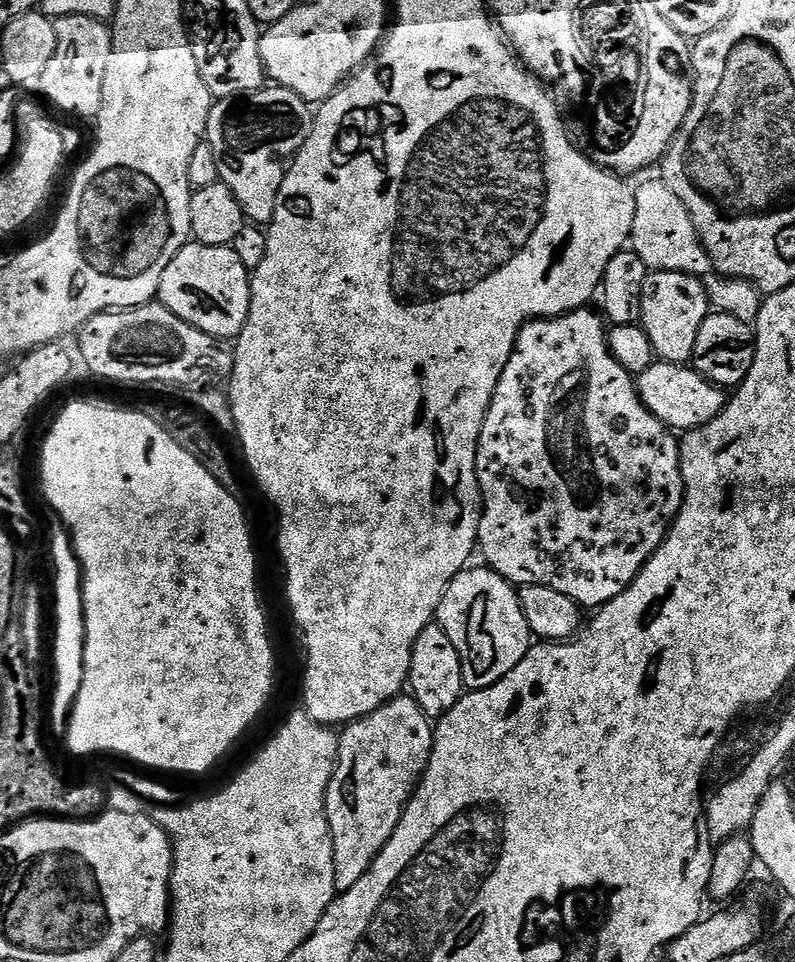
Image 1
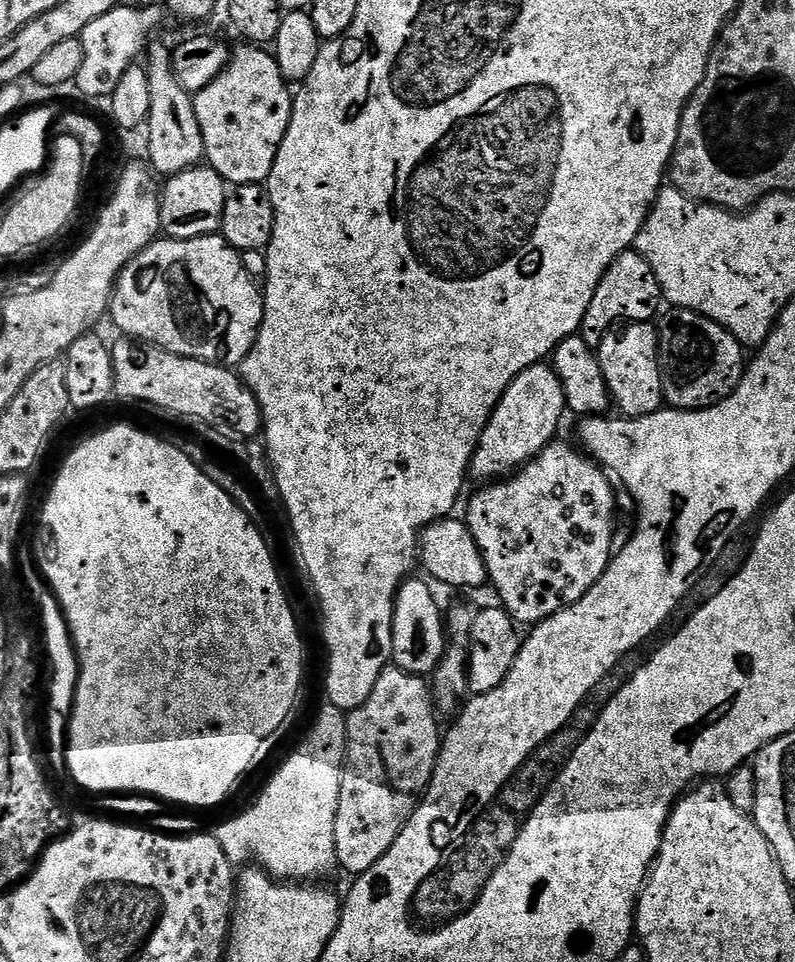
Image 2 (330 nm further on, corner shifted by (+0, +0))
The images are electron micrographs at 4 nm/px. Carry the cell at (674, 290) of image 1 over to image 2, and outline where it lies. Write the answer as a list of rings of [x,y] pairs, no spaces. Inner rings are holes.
[[[655,323],[629,324],[617,326],[602,338],[598,349],[600,365],[608,394],[613,405],[620,407],[619,415],[624,418],[654,414],[665,407],[664,387],[660,373],[660,333]]]

